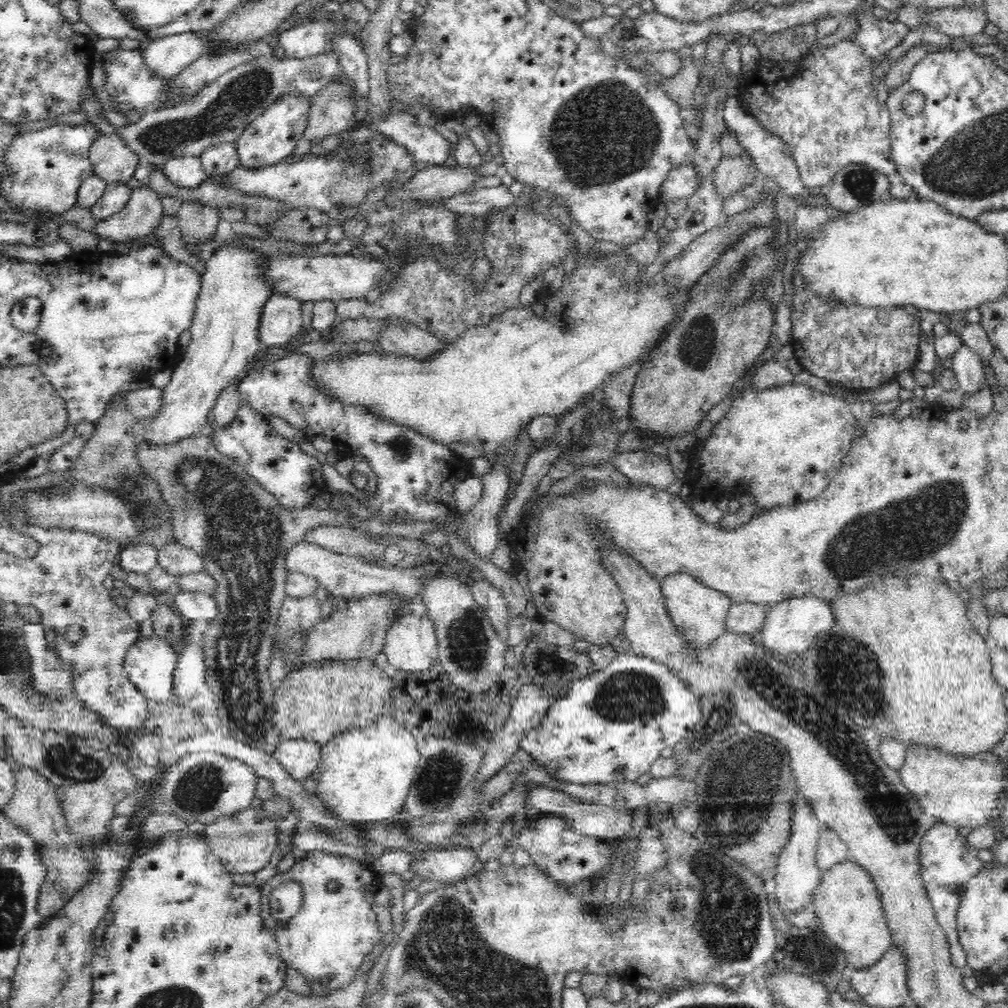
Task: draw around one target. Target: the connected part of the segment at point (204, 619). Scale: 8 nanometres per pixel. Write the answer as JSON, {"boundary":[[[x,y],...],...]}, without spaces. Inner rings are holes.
{"boundary":[[[180,591],[173,598],[174,607],[188,623],[207,625],[210,618],[216,618],[218,607],[212,596],[205,592]]]}

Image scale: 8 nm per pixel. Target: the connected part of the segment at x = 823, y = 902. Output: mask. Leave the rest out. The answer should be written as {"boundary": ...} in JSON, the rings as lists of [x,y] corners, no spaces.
{"boundary":[[[847,859],[824,871],[812,901],[817,925],[845,952],[852,967],[864,969],[875,964],[893,945],[880,893],[870,873],[858,863]]]}

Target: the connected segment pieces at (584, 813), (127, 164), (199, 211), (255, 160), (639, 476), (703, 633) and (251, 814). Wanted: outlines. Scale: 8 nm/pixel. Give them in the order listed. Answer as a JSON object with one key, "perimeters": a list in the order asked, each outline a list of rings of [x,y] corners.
{"perimeters":[[[[530,783],[530,796],[525,802],[526,808],[536,808],[543,814],[554,814],[564,817],[576,832],[581,835],[590,835],[600,839],[604,844],[610,842],[616,843],[617,839],[622,835],[628,835],[632,828],[633,820],[629,809],[620,808],[619,806],[602,806],[602,804],[584,803],[575,800],[564,792],[545,788],[544,786],[536,786]]],[[[99,132],[92,148],[89,148],[89,159],[92,160],[95,175],[108,183],[128,183],[142,161],[116,132]]],[[[184,200],[176,216],[183,241],[198,243],[213,238],[221,221],[218,208],[201,200]]],[[[284,95],[276,99],[258,118],[248,123],[236,140],[238,166],[246,169],[261,169],[282,162],[292,154],[298,140],[304,137],[306,118],[310,110],[310,97]]],[[[650,450],[628,451],[612,456],[608,462],[632,483],[666,490],[675,476],[670,472],[669,459]]],[[[686,572],[665,576],[660,581],[669,615],[674,624],[683,630],[692,648],[708,648],[712,640],[726,631],[725,620],[733,602],[723,592],[702,584],[702,581]]],[[[245,808],[230,816],[220,816],[205,826],[204,835],[210,851],[219,857],[224,870],[232,874],[258,872],[268,865],[274,850],[277,849],[277,822],[260,808]]]]}

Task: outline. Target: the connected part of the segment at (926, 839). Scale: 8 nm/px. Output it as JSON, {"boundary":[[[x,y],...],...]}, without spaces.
{"boundary":[[[938,821],[932,824],[922,837],[920,844],[921,877],[927,890],[928,898],[934,907],[938,924],[944,929],[950,949],[952,965],[964,972],[967,968],[966,952],[959,941],[956,912],[960,906],[966,884],[972,876],[982,869],[983,862],[977,857],[977,852],[967,850],[966,837],[958,835],[958,828]]]}

